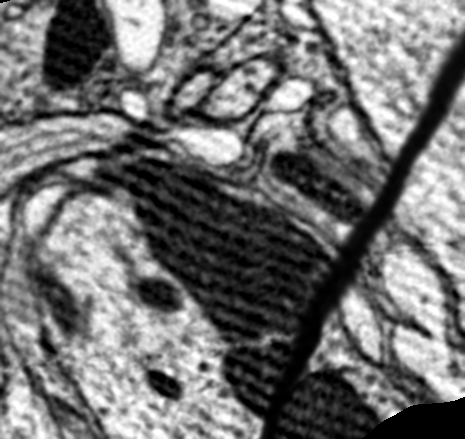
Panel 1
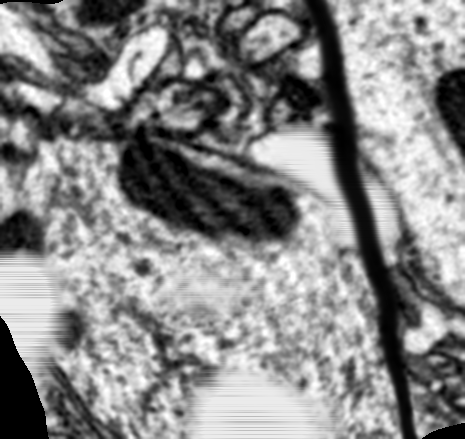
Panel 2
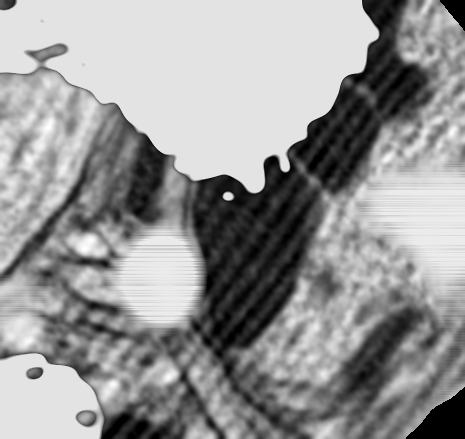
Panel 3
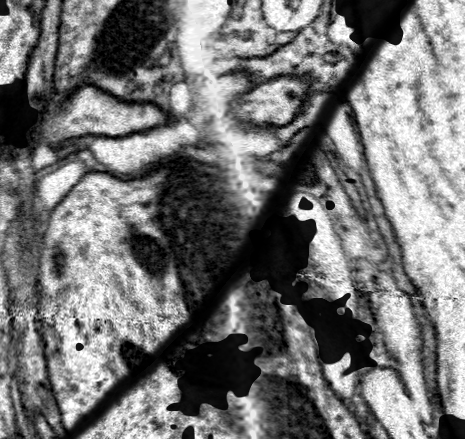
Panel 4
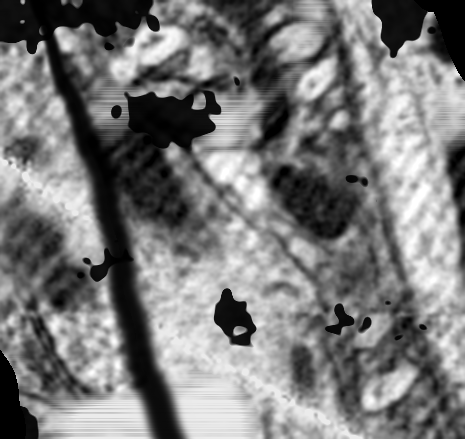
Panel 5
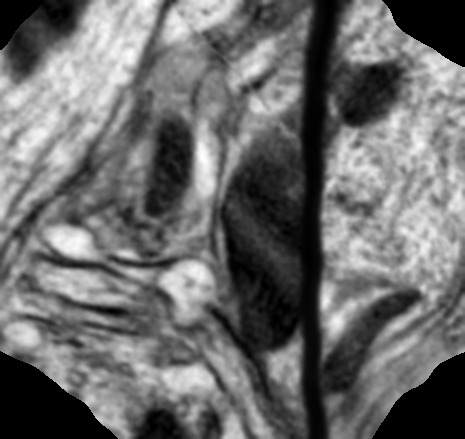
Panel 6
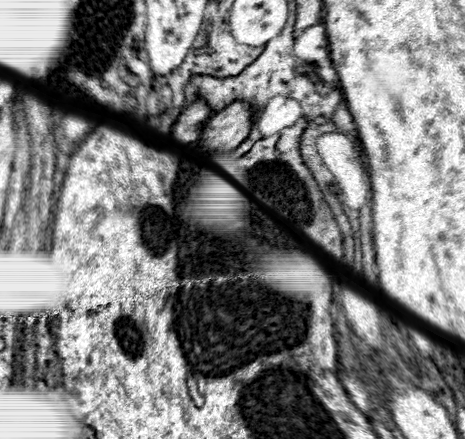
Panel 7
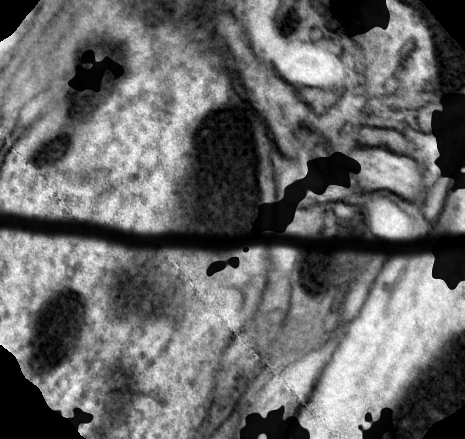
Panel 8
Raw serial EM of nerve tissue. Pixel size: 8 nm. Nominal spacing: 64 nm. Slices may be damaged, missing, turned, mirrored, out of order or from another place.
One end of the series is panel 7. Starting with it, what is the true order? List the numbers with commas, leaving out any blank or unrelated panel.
7, 4, 1, 3, 6, 8, 2, 5

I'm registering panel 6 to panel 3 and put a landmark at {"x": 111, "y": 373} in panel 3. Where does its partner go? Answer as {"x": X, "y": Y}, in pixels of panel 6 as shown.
{"x": 145, "y": 371}

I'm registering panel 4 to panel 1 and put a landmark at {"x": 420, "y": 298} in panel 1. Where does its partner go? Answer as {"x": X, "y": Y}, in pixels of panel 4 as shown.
{"x": 410, "y": 351}

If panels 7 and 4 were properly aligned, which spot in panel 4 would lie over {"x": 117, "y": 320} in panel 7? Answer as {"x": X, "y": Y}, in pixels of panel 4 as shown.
{"x": 127, "y": 343}

